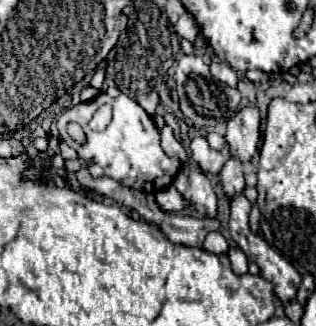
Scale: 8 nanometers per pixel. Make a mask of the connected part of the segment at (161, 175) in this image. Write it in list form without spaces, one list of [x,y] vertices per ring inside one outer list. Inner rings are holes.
[[[99,93],[95,99],[87,101],[87,103],[79,103],[71,109],[67,109],[59,119],[57,119],[57,129],[59,129],[59,135],[61,139],[73,147],[81,159],[85,159],[87,163],[97,163],[103,167],[105,175],[131,187],[131,189],[139,189],[139,191],[145,191],[145,193],[157,193],[161,189],[165,189],[167,185],[171,185],[175,173],[179,171],[181,163],[173,157],[167,157],[159,145],[159,129],[155,127],[153,119],[143,111],[143,107],[129,99],[127,95],[119,95],[115,99],[107,97],[105,93]],[[109,103],[111,107],[115,107],[115,113],[113,115],[119,115],[115,119],[115,123],[107,129],[107,133],[101,137],[101,131],[93,131],[89,127],[89,121],[91,117],[95,115],[95,111]],[[69,123],[79,123],[87,135],[87,143],[85,145],[77,145],[69,133],[67,133],[67,125]]]

